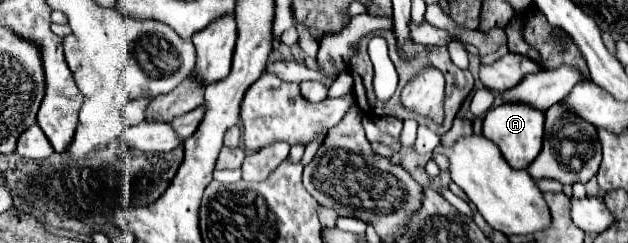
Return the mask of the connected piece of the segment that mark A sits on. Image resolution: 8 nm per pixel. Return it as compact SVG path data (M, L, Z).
M504 102L500 106L494 106L484 116L484 136L494 140L506 158L506 162L514 170L528 168L534 158L542 150L542 138L544 138L544 112L536 110L522 102Z

